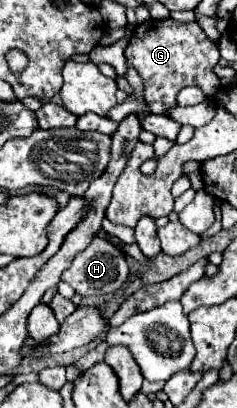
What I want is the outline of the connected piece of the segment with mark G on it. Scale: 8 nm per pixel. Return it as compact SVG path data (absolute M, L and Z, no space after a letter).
M149 19L145 23L139 23L133 29L125 57L127 63L141 75L145 85L143 97L151 107L151 113L155 115L165 115L171 107L175 107L177 93L187 85L199 85L207 97L213 97L219 89L219 79L213 73L213 67L217 65L221 55L217 43L203 33L197 21L179 23L175 19Z

